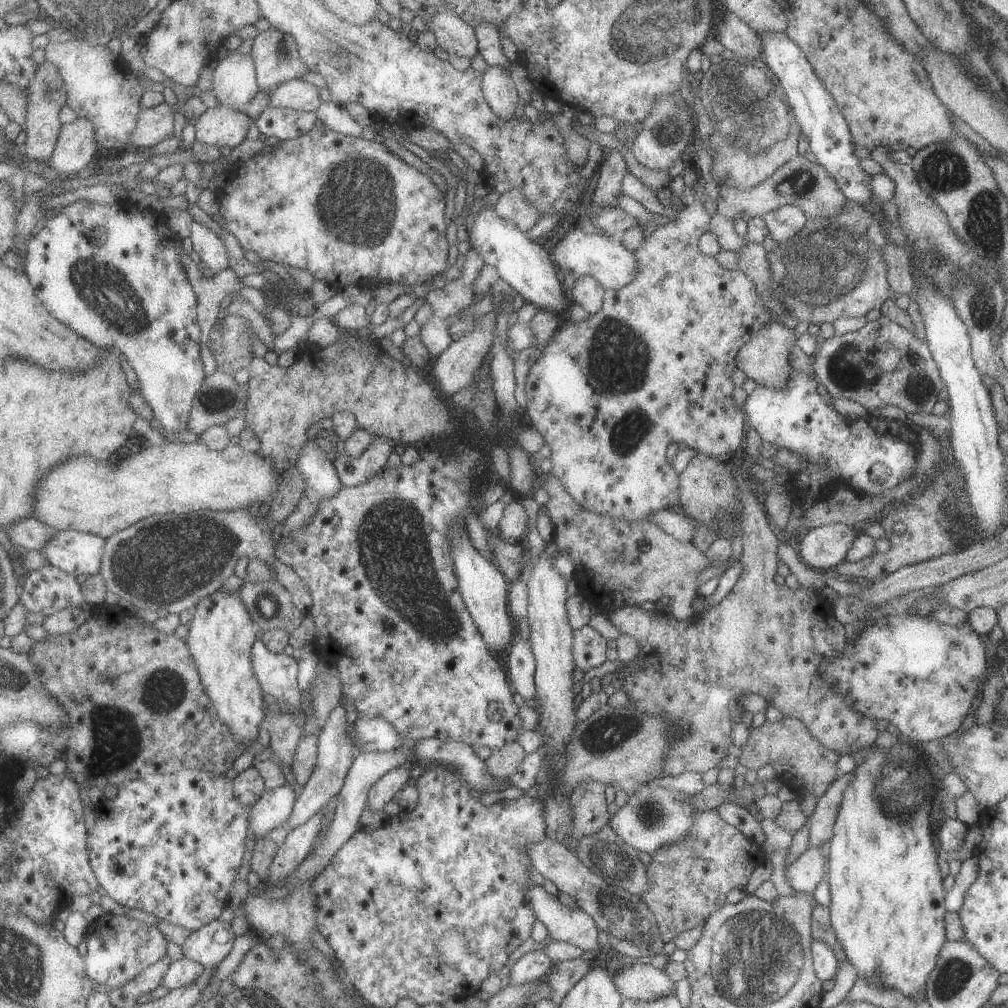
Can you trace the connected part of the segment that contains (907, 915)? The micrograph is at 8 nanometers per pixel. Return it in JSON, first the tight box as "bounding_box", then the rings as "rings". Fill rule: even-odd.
{"bounding_box":[826,737,946,998],"rings":[[[898,737],[893,740],[892,747],[881,753],[879,749],[869,748],[865,760],[855,766],[853,780],[850,780],[848,787],[843,791],[842,799],[838,808],[835,824],[833,825],[833,836],[828,842],[828,858],[826,860],[826,879],[829,883],[830,923],[837,940],[841,943],[846,959],[854,966],[856,975],[865,979],[871,986],[884,989],[895,989],[907,998],[915,997],[926,987],[926,980],[929,972],[936,963],[937,953],[941,945],[946,941],[944,929],[944,891],[941,885],[941,873],[939,872],[936,858],[938,848],[935,837],[931,836],[928,828],[928,816],[931,808],[936,804],[935,796],[938,791],[938,784],[933,773],[933,762],[923,756],[917,750],[915,744]]]}

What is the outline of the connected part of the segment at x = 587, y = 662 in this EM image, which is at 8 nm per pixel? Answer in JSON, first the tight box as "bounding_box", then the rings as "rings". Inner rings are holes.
{"bounding_box":[572,625,605,671],"rings":[[[589,625],[572,630],[572,655],[574,666],[588,671],[603,664],[605,660],[605,638]]]}

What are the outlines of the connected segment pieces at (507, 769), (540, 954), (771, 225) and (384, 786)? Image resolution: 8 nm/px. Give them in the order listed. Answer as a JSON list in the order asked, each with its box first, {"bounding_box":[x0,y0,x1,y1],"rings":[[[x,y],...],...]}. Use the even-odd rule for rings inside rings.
[{"bounding_box":[484,740,526,779],"rings":[[[516,740],[505,743],[502,747],[493,749],[492,754],[484,760],[486,772],[495,779],[507,779],[515,772],[525,755],[526,752]]]},{"bounding_box":[510,949,551,985],"rings":[[[541,949],[527,952],[510,967],[511,985],[543,981],[551,966],[550,957]]]},{"bounding_box":[761,205,807,243],"rings":[[[795,205],[780,206],[766,212],[761,218],[776,243],[790,240],[795,233],[801,233],[807,220],[804,212]]]},{"bounding_box":[366,765,411,810],"rings":[[[406,765],[388,770],[377,782],[374,782],[367,793],[366,804],[370,810],[381,810],[384,804],[393,798],[403,785],[411,782],[410,769]]]}]

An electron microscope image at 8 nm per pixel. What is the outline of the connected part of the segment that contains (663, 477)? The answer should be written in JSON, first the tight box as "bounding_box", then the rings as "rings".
{"bounding_box":[524,176,774,524],"rings":[[[681,176],[671,179],[666,187],[679,201],[678,209],[674,209],[676,216],[674,220],[659,225],[649,235],[644,236],[639,248],[634,250],[637,263],[636,277],[623,288],[604,289],[601,308],[592,314],[591,318],[582,322],[567,322],[563,328],[555,331],[551,340],[541,348],[540,357],[529,365],[524,383],[526,396],[524,420],[541,434],[544,442],[549,446],[553,475],[560,480],[565,492],[568,492],[569,496],[586,511],[624,520],[628,524],[631,521],[642,522],[654,512],[678,504],[678,475],[665,457],[665,450],[671,442],[684,442],[687,447],[716,459],[720,459],[724,454],[741,455],[743,420],[746,414],[734,403],[732,397],[735,386],[730,376],[733,368],[736,367],[734,356],[739,348],[757,334],[761,326],[774,320],[773,314],[765,308],[751,280],[739,270],[724,269],[717,264],[714,257],[705,255],[697,249],[697,239],[701,234],[709,231],[708,224],[711,216],[700,203],[694,188],[685,185]]]}

